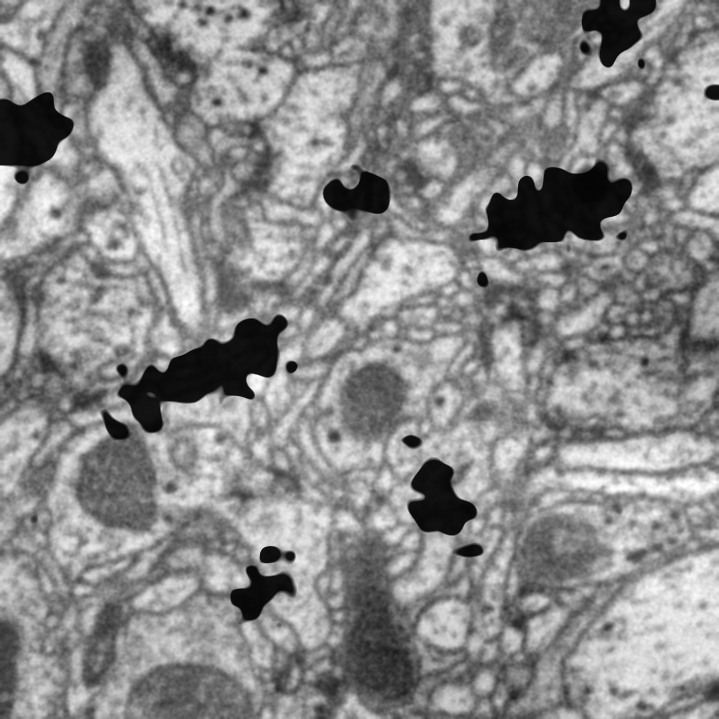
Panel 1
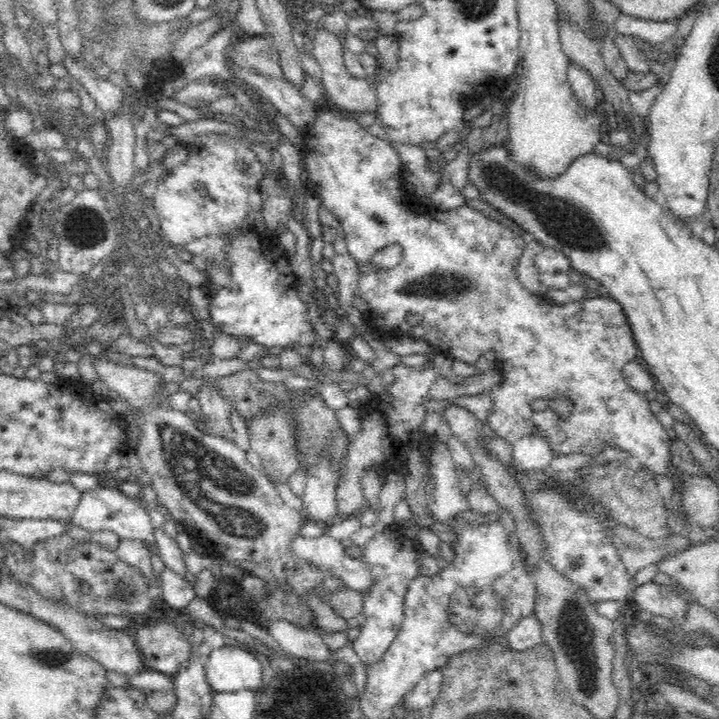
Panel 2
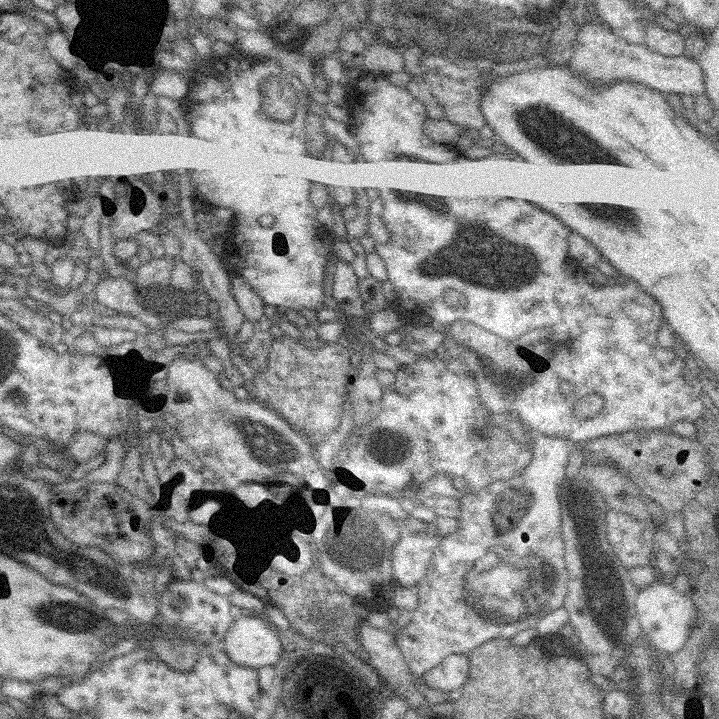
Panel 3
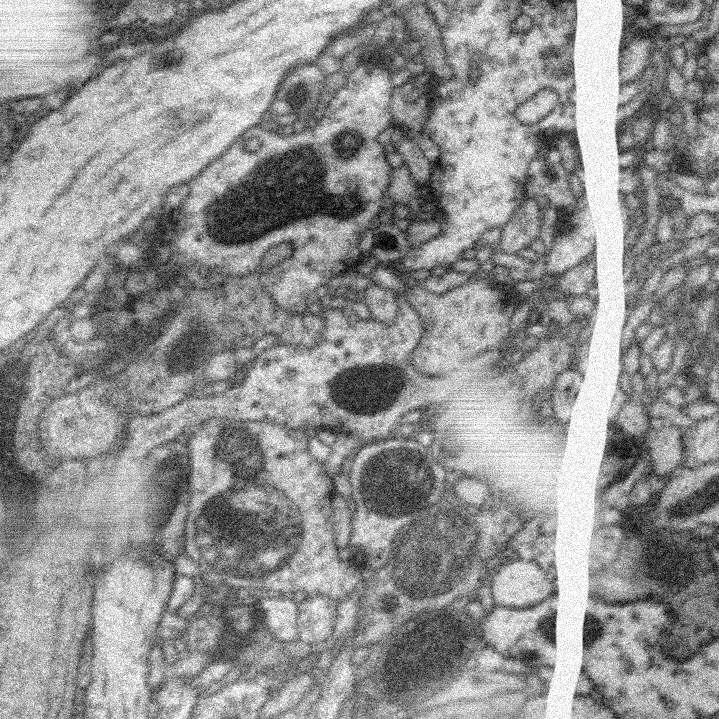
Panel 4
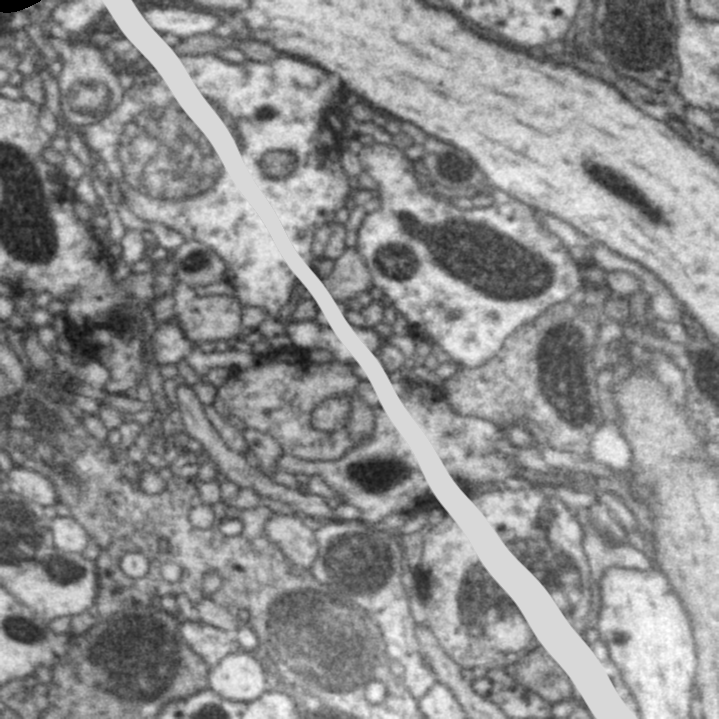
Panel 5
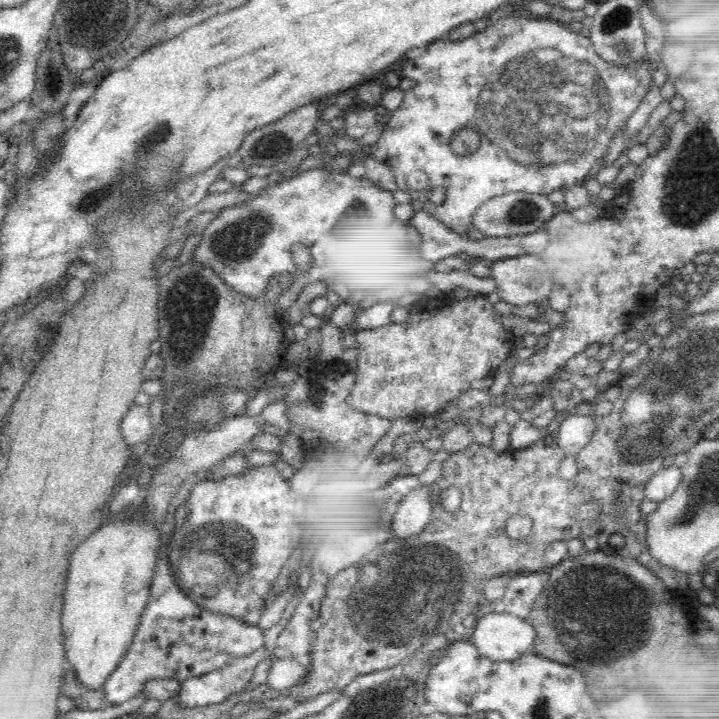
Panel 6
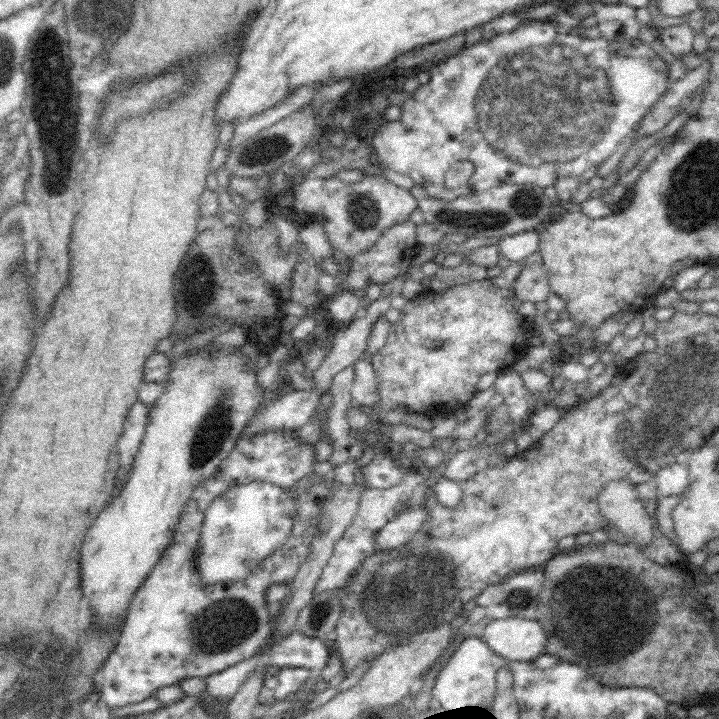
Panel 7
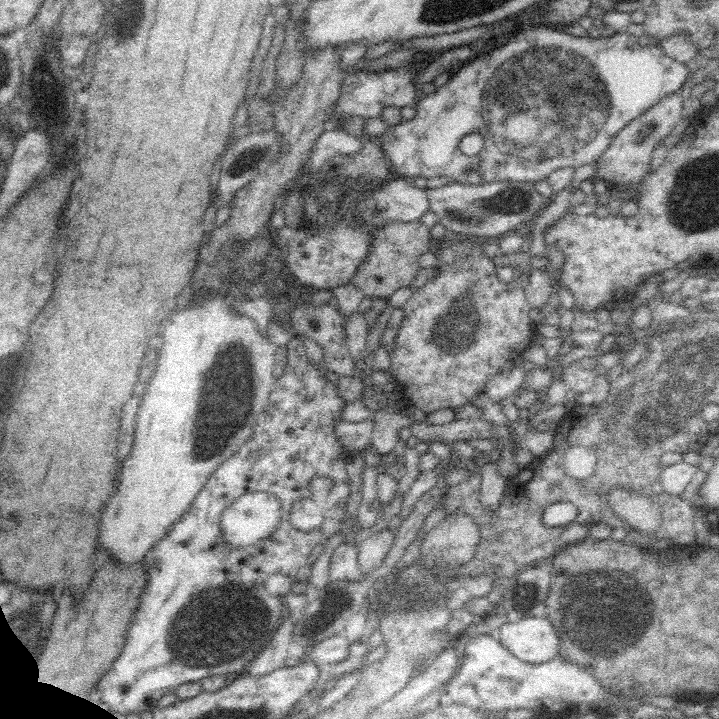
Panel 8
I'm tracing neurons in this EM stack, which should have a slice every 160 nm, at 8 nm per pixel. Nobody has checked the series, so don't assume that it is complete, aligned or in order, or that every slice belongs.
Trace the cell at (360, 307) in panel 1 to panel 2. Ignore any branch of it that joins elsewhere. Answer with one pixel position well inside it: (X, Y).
(263, 304)

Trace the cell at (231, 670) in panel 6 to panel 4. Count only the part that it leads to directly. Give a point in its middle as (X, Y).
(175, 702)

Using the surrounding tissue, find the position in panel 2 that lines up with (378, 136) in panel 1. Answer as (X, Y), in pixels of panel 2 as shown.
(293, 175)

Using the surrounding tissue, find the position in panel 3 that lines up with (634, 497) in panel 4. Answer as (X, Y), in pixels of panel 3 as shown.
(152, 559)

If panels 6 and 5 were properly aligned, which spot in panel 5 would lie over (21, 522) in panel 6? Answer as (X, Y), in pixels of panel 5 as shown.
(718, 542)

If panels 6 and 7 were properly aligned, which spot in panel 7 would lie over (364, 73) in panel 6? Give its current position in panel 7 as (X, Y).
(364, 73)

